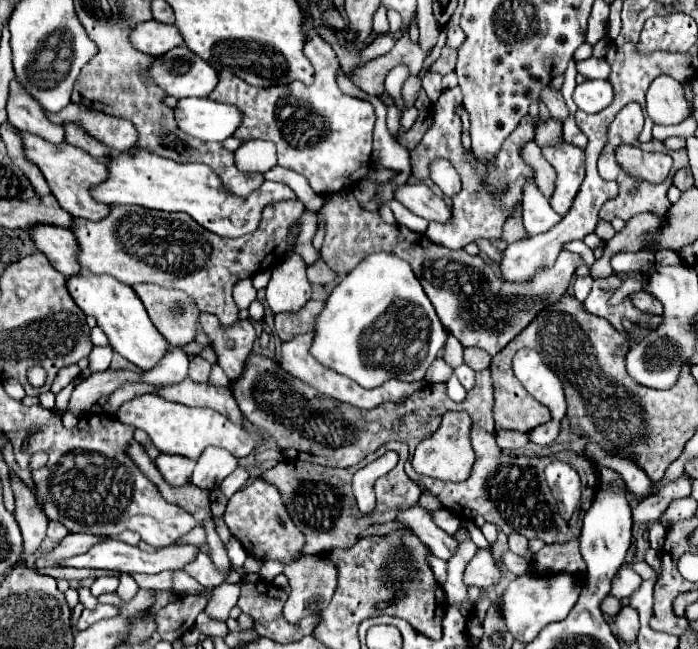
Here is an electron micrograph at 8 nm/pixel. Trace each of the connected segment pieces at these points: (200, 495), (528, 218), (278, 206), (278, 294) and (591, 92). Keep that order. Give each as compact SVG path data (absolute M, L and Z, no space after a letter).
M147 464L145 470L149 480L153 480L159 488L159 492L163 494L163 498L183 510L187 510L199 524L205 520L205 518L211 518L211 508L209 508L209 494L193 484L185 484L185 486L179 486L179 488L173 488L169 486L161 474L157 472L157 468L153 464Z
M535 178L527 180L525 190L523 190L523 224L525 224L525 230L531 236L541 234L555 224L559 224L559 218L561 216L555 214L549 200L541 198L541 190L539 190Z
M299 200L273 202L263 208L259 230L253 230L243 238L219 238L217 234L203 230L197 222L191 222L187 214L167 214L143 206L119 204L111 206L107 218L97 222L73 218L73 234L79 246L77 262L93 274L109 274L129 286L151 282L185 290L201 312L215 314L223 328L231 328L239 322L239 308L231 296L233 284L275 266L279 260L277 248L281 248L283 256L289 226L299 220L303 210L305 206Z
M289 254L273 272L267 284L267 304L275 314L297 312L311 296L311 284L305 276L307 264L299 254Z
M583 80L573 92L573 102L579 110L595 114L613 102L613 86L609 80Z

